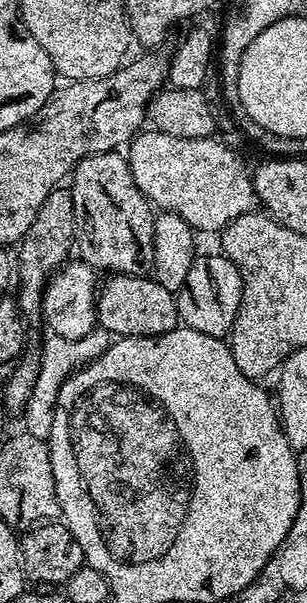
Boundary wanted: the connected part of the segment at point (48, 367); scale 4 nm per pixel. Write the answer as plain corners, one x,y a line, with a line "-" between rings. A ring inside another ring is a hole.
100,325
95,326
94,331
84,337
60,337
51,334
49,338
50,340
42,347
38,376
32,385
32,397
28,397
28,405
24,412
25,434
45,440
49,440
52,433
52,421
56,417
56,405
60,397
60,389
66,383
67,378
83,365
91,363
96,357
103,355
116,342
114,334

